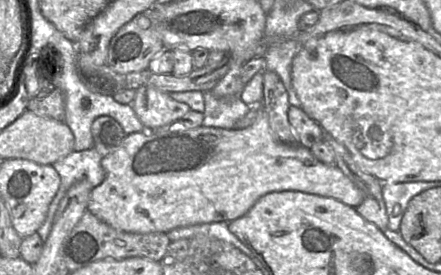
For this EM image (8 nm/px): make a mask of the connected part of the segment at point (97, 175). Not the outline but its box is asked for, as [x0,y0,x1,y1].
[37,148,105,242]

